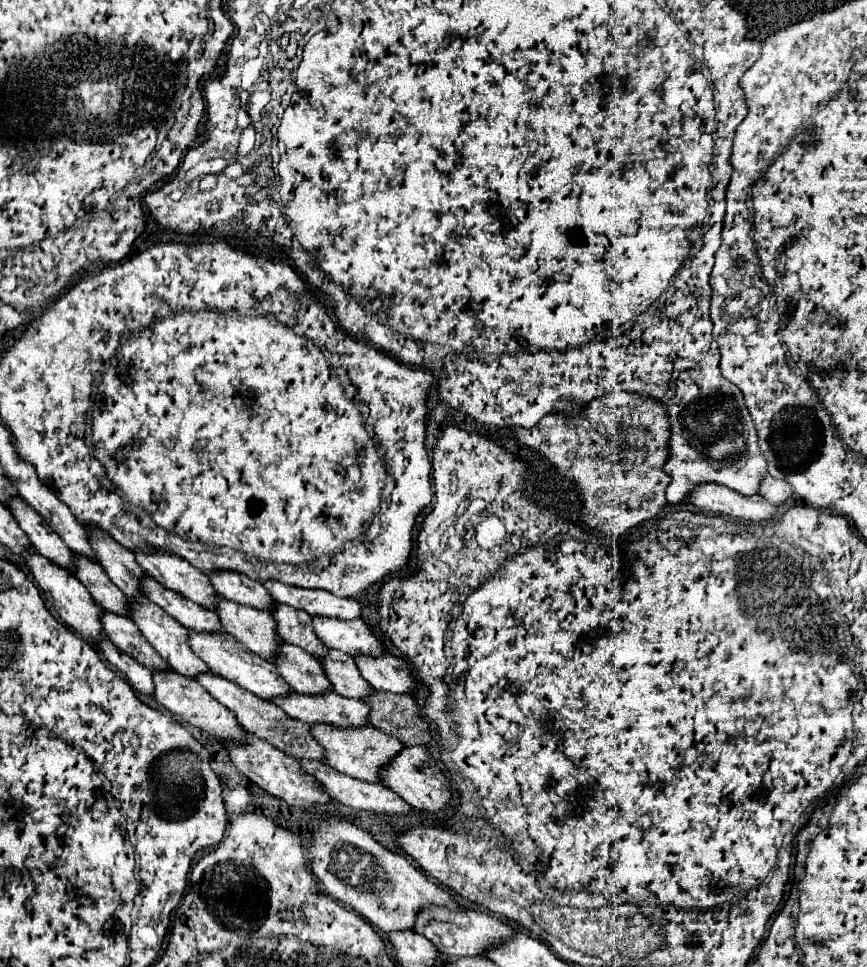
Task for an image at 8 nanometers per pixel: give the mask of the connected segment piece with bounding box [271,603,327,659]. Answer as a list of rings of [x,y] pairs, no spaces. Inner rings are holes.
[[[277,603],[277,613],[271,615],[277,621],[277,633],[283,637],[283,641],[305,649],[317,659],[327,657],[327,647],[315,635],[311,617],[307,613],[299,613],[297,609],[289,609],[289,605]]]

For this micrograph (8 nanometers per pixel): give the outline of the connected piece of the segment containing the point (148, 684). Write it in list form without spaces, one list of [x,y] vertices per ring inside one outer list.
[[[107,639],[101,641],[99,651],[109,661],[109,665],[113,665],[119,673],[123,673],[127,677],[127,683],[137,693],[153,697],[155,685],[153,685],[153,673],[149,673],[149,669],[141,669],[141,665],[137,665],[137,661],[133,661],[131,657],[125,657],[125,653],[121,653],[117,647],[113,647],[113,643]]]

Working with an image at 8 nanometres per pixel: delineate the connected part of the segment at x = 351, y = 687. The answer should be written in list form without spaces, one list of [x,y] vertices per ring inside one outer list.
[[[329,649],[329,657],[321,661],[335,693],[351,699],[365,699],[373,695],[373,687],[361,677],[355,659],[337,649]]]

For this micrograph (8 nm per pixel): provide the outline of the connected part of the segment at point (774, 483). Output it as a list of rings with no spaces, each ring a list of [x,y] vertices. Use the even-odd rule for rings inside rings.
[[[771,475],[765,477],[765,481],[761,483],[761,489],[759,489],[759,495],[765,497],[769,503],[773,505],[783,505],[789,497],[793,497],[793,489],[787,481],[781,481],[781,479],[775,479]]]

